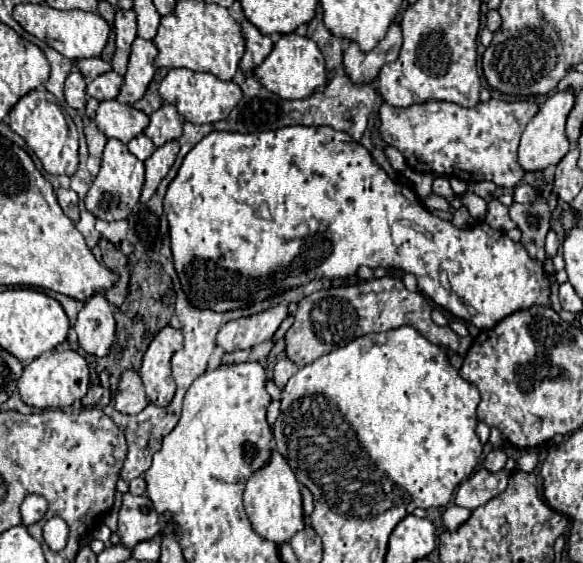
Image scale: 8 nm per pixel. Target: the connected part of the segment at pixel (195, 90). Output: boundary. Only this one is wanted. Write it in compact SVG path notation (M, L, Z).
M170 69L160 83L160 97L174 105L184 121L190 123L216 123L230 115L230 111L242 99L242 91L234 81L220 81L210 73L194 73L190 69Z

